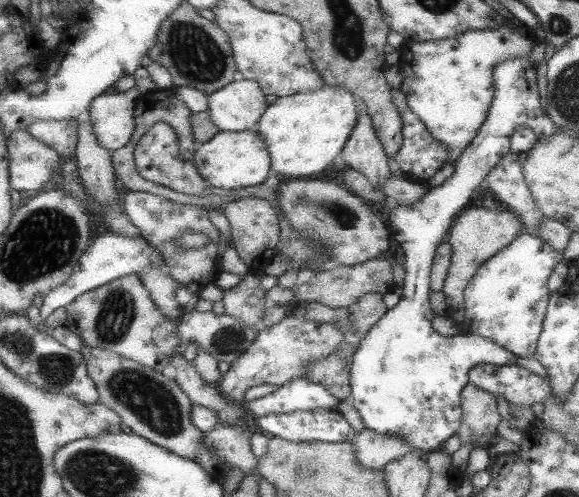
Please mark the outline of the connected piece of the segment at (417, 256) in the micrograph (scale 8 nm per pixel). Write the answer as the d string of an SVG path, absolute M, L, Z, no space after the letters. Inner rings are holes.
M527 56L510 58L494 68L494 92L488 108L488 116L476 132L476 136L459 157L454 160L454 171L451 176L432 189L427 189L415 202L405 206L391 205L387 222L392 237L399 248L403 250L404 279L401 286L400 298L379 320L371 326L365 337L359 342L350 365L350 393L347 397L361 417L367 429L377 431L385 437L403 437L415 449L425 452L438 450L439 444L451 436L461 425L463 407L460 403L460 392L468 385L468 372L473 366L493 364L495 366L515 365L517 356L497 346L487 338L479 335L455 335L443 337L432 327L434 313L430 307L429 268L435 250L443 243L449 226L453 224L453 216L465 206L471 194L479 190L481 180L484 180L497 161L501 160L511 150L511 136L516 126L525 125L534 130L536 138L549 136L555 132L554 126L547 114L540 109L539 95L536 89L536 69L528 61Z

